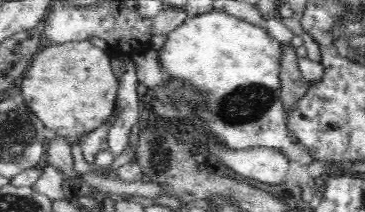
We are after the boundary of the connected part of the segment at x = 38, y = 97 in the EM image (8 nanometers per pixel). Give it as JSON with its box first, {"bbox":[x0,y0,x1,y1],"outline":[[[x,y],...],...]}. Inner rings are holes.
{"bbox":[17,40,119,139],"outline":[[[82,40],[44,45],[40,52],[32,58],[17,91],[21,92],[24,103],[45,127],[53,129],[58,136],[77,139],[94,132],[113,115],[117,103],[119,83],[116,83],[109,53],[94,46],[90,40]]]}

